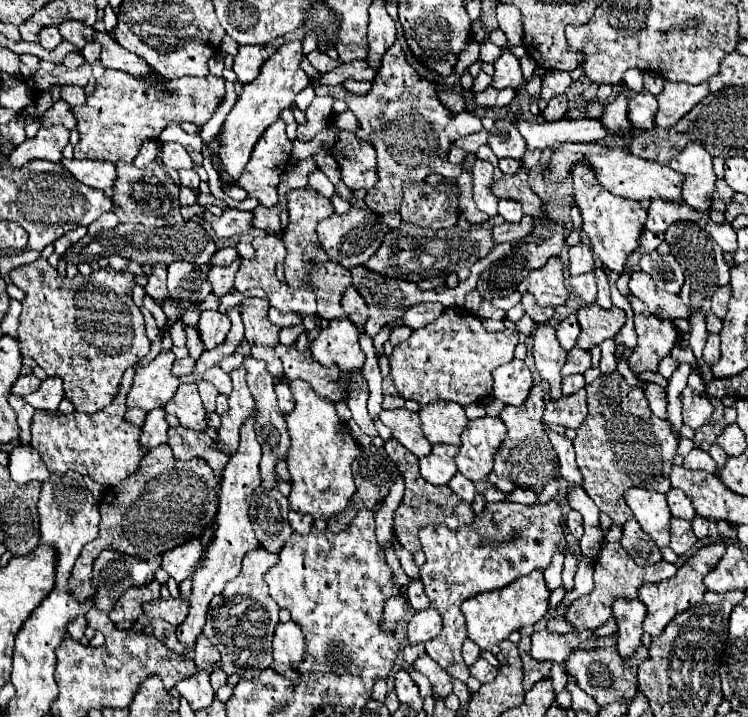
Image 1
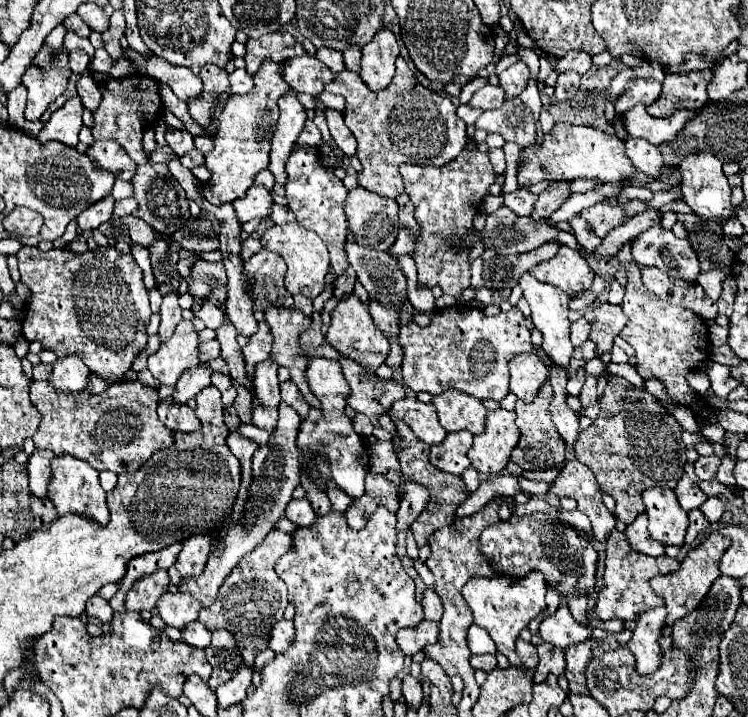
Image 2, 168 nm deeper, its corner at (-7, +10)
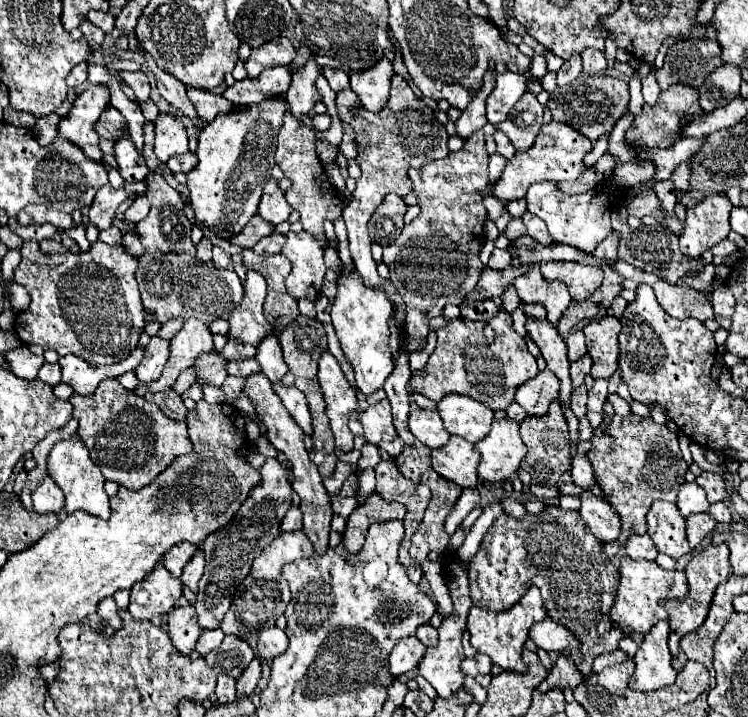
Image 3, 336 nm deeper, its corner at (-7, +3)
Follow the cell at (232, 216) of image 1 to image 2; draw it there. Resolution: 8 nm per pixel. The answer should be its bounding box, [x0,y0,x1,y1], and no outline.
[232,187,272,223]

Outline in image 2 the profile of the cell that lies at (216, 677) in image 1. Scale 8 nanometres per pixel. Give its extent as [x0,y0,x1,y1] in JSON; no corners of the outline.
[208,669,232,692]

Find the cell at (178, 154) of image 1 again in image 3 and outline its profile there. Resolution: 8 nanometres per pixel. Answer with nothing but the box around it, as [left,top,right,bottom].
[154,112,188,164]

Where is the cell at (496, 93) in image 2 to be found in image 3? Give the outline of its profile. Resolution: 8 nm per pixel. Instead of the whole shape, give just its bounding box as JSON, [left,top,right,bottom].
[456,86,490,140]

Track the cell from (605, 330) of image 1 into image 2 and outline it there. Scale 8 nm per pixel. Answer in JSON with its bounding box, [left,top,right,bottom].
[586,303,628,355]

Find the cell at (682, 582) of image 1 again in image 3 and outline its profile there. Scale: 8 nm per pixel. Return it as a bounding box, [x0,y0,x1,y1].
[668,544,732,658]

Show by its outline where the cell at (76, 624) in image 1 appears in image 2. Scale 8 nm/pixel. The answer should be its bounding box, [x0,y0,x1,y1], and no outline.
[86,595,112,623]

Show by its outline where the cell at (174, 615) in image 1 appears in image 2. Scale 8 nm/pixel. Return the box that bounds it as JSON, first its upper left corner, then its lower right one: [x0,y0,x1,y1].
[156,593,202,629]

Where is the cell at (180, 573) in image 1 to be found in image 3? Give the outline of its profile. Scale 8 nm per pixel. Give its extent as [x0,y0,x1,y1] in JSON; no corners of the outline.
[180,550,204,592]

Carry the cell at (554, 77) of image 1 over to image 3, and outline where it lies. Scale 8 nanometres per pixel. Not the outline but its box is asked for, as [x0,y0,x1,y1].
[582,48,608,74]

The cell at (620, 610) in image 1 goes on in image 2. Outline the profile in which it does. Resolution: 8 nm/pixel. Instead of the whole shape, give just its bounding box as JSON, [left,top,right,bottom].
[628,607,666,675]

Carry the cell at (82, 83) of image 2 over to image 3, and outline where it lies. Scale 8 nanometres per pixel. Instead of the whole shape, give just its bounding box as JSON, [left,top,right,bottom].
[96,106,126,142]

